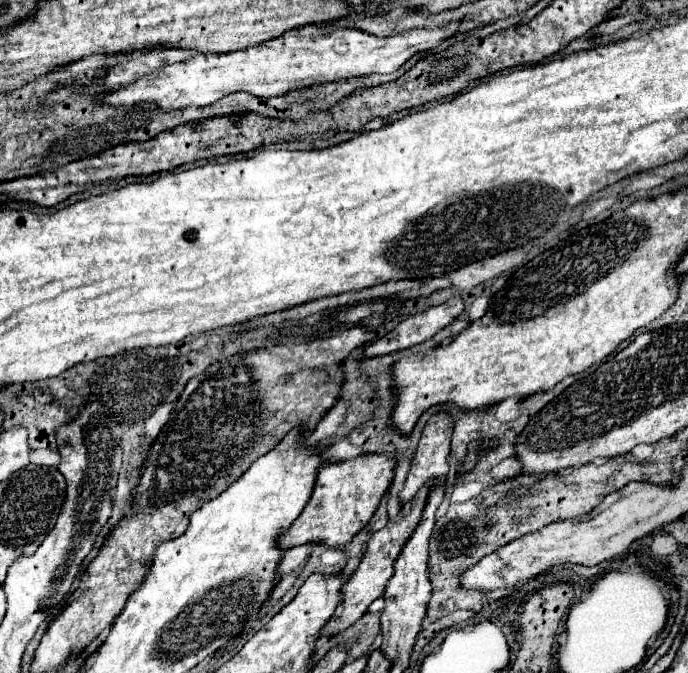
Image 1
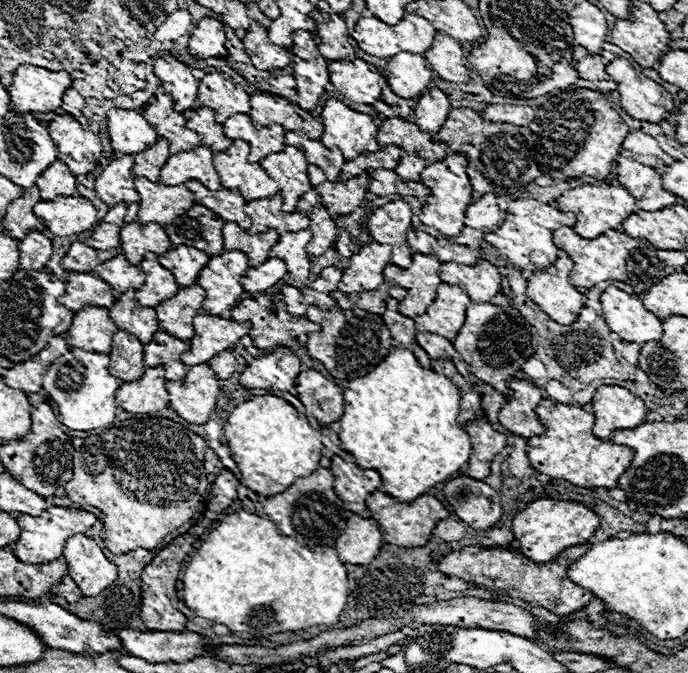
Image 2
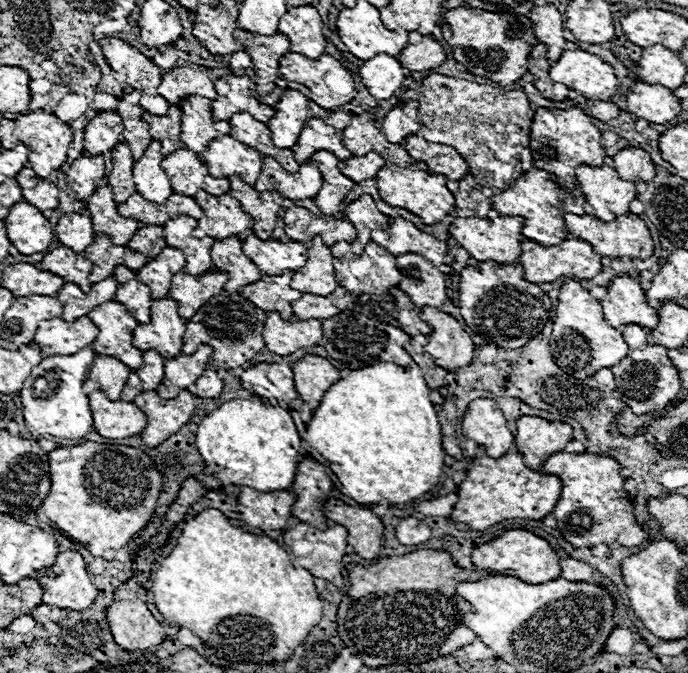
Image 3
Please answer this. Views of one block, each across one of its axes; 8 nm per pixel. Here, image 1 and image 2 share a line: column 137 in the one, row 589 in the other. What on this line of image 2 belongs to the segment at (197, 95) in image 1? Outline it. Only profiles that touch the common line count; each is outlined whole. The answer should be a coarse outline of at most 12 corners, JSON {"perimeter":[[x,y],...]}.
{"perimeter":[[72,536],[62,558],[84,596],[118,576],[96,540]]}

